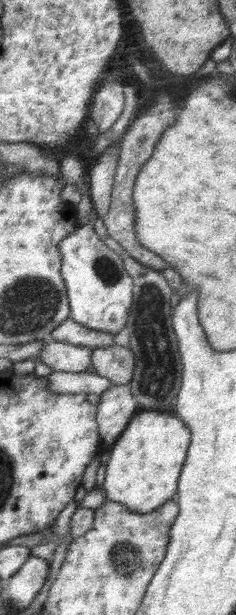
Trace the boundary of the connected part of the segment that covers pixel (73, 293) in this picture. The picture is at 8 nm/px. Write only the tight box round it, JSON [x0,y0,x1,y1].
[59,217,133,334]

